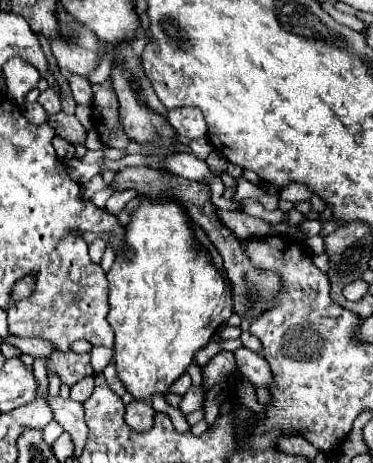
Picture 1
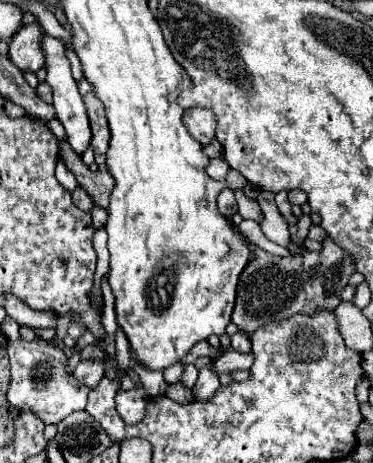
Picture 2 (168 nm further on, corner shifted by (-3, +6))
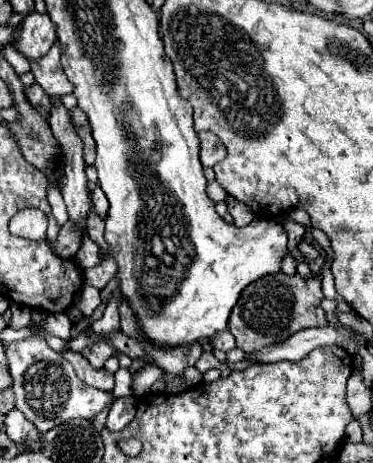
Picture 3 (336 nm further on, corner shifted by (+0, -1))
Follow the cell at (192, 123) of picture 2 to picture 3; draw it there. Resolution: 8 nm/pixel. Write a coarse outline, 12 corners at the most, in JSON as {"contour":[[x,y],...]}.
{"contour":[[201,131],[199,157],[203,167],[213,167],[227,155],[221,139]]}

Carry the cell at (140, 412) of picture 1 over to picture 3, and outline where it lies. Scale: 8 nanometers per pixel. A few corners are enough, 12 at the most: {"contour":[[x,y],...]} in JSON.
{"contour":[[119,397],[107,415],[111,431],[125,429],[137,411],[135,397]]}

